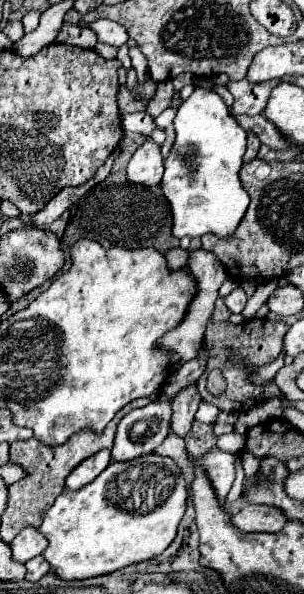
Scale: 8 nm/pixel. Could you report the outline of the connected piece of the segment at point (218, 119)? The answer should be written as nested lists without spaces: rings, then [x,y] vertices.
[[[195,88],[195,92],[179,106],[173,124],[177,138],[169,158],[165,160],[165,174],[161,180],[161,190],[173,212],[173,236],[195,238],[213,232],[221,238],[229,238],[249,206],[249,194],[243,190],[239,180],[239,168],[243,164],[241,156],[245,154],[245,130],[239,126],[223,98],[205,88]]]

